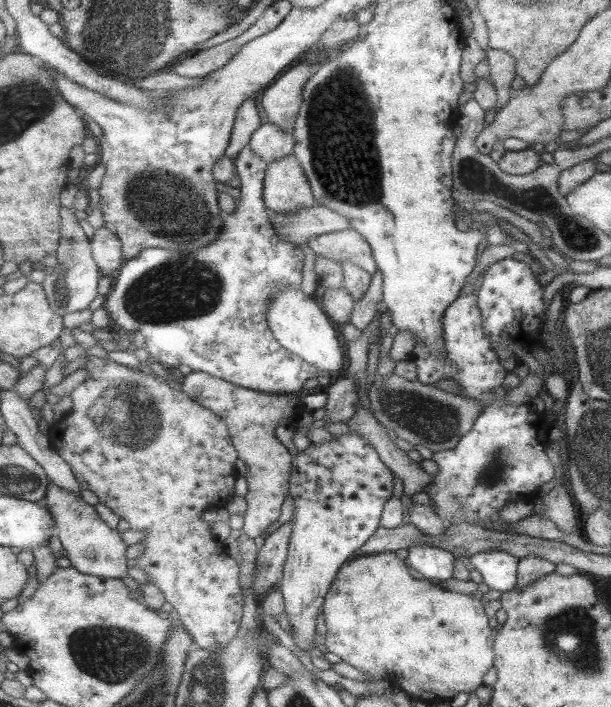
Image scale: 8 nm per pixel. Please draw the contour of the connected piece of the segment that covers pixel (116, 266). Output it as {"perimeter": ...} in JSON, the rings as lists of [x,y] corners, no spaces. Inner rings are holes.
{"perimeter":[[[106,226],[97,228],[93,237],[93,253],[104,275],[117,276],[124,268],[127,256],[117,232]]]}

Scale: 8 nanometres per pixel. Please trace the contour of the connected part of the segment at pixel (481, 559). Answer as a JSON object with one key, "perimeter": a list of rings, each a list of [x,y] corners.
{"perimeter":[[[500,550],[479,552],[468,558],[468,562],[482,574],[484,583],[491,590],[506,592],[517,586],[517,568],[519,558]]]}

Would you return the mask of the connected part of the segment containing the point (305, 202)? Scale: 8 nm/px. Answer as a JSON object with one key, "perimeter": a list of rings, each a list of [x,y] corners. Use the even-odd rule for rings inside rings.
{"perimeter":[[[295,154],[269,164],[265,199],[270,210],[286,214],[318,206],[310,177]]]}

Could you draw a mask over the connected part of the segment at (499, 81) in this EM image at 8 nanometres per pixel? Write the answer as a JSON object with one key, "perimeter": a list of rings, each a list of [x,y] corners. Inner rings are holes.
{"perimeter":[[[488,47],[486,50],[488,64],[490,66],[490,76],[495,89],[497,90],[496,110],[502,110],[515,93],[512,88],[513,80],[517,75],[515,58],[506,51],[500,51]]]}

